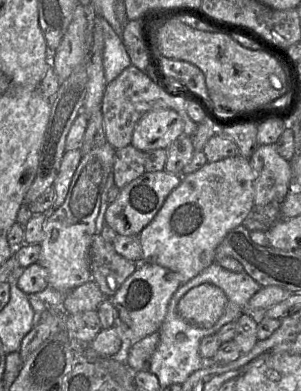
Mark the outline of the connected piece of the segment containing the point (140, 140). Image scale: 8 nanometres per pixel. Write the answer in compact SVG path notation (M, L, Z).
M170 109L148 111L136 123L130 145L144 153L167 149L184 133L185 117Z

